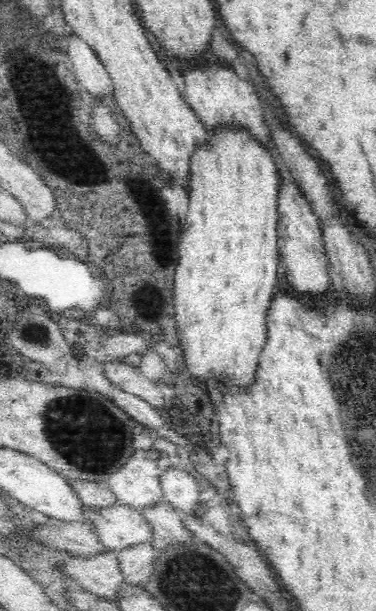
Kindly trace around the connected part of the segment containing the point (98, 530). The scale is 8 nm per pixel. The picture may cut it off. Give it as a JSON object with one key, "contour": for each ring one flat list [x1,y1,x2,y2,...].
{"contour":[[80,503,80,519,92,528,92,535,96,536,96,540,108,550,117,552,124,545,132,545,133,542,150,541,150,526,140,514,139,509,130,507,129,505,84,505]]}

